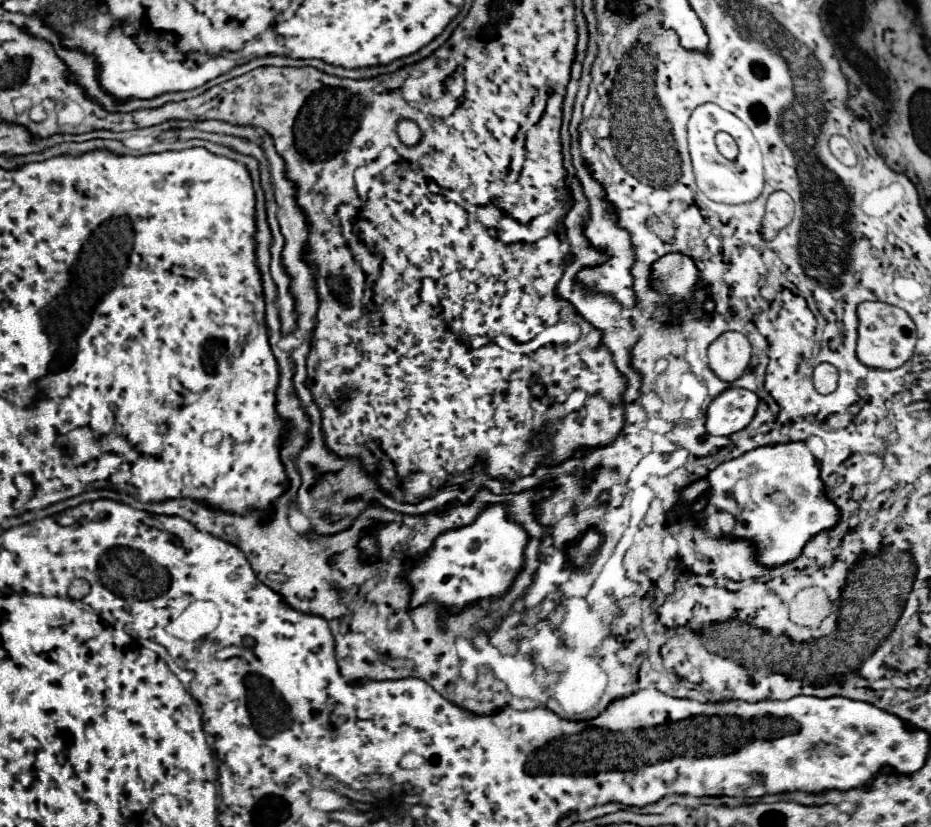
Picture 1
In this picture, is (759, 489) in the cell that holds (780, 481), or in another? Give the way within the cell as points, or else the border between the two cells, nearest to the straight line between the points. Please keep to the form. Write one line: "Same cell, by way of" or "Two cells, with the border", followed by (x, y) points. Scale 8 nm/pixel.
Same cell, by way of (764, 475)

